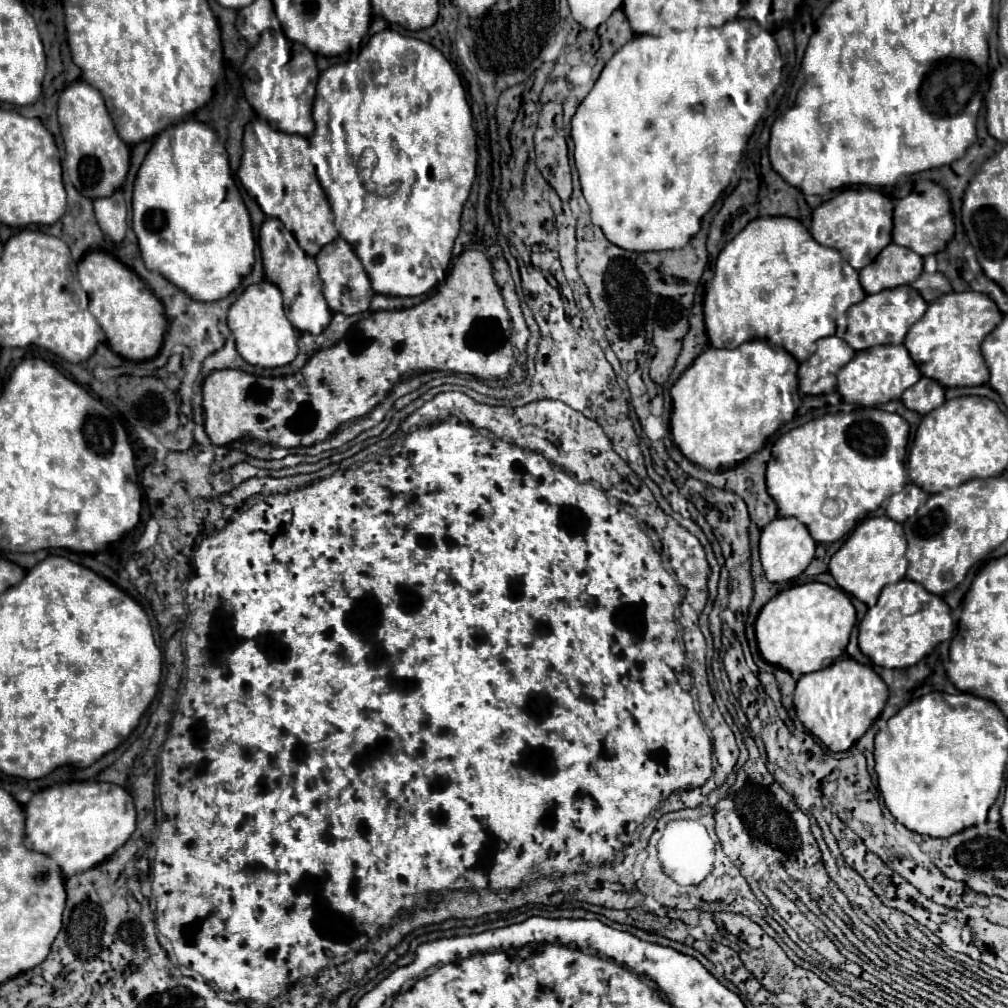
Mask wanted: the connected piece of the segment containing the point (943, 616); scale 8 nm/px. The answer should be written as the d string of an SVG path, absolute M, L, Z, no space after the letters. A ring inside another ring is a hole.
M900 580L888 584L876 606L872 606L860 622L858 646L860 650L882 668L908 668L928 656L940 642L950 640L954 632L954 620L948 604L924 590L922 584L912 580Z

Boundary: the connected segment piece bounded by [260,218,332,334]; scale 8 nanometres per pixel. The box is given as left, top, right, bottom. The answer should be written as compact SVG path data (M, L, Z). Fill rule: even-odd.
M268 218L260 228L260 250L264 262L266 280L274 282L284 296L284 310L288 320L300 332L320 334L332 320L332 310L328 308L322 294L322 280L318 276L316 260L308 256L296 242L294 234L288 232L280 220Z

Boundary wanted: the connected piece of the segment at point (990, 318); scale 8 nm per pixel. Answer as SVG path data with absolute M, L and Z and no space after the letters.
M950 292L932 302L926 314L908 330L904 346L914 358L918 370L926 378L934 378L946 388L980 386L988 382L988 368L980 354L980 344L998 326L1002 312L980 292Z

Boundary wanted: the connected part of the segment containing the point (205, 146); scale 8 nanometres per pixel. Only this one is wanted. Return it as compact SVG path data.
M193 118L166 128L156 136L146 154L134 182L132 228L146 268L162 274L162 278L198 302L216 302L218 298L226 298L240 286L242 278L250 274L256 260L256 240L252 234L250 214L232 178L228 154L224 146L220 146L214 130Z

